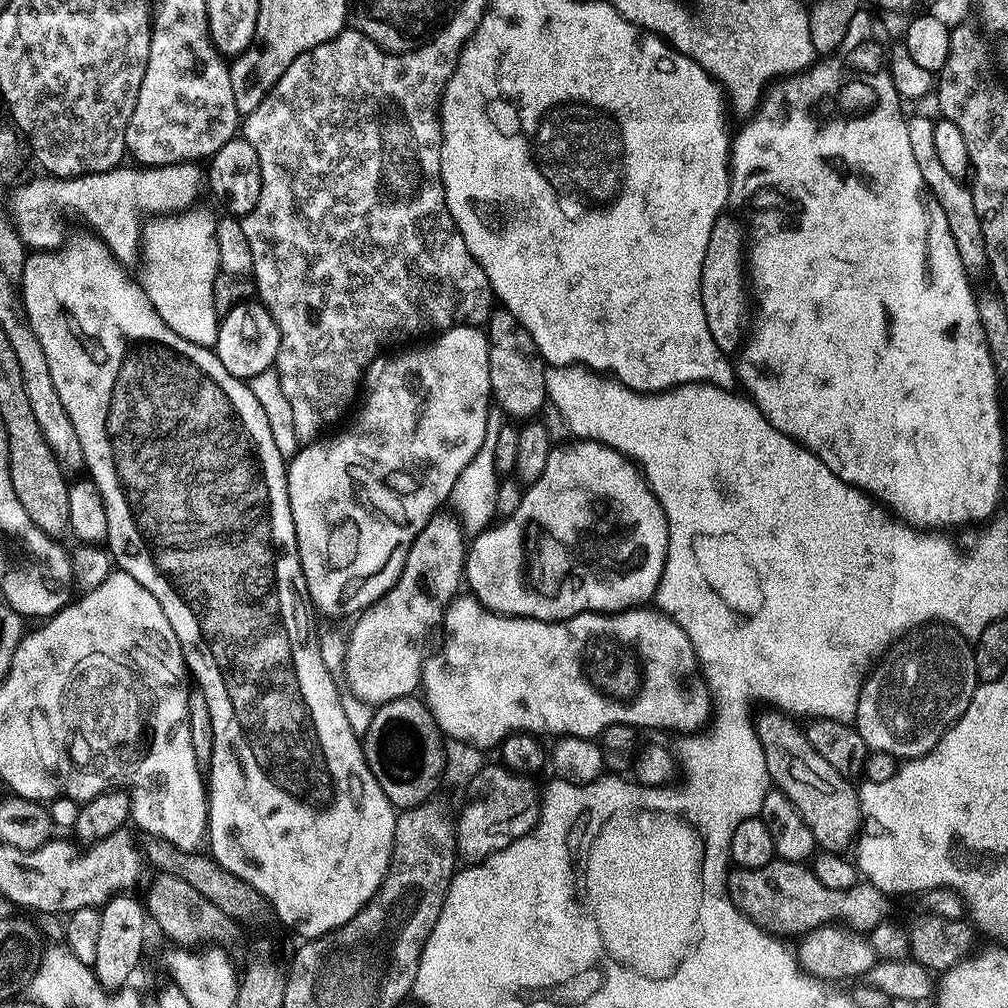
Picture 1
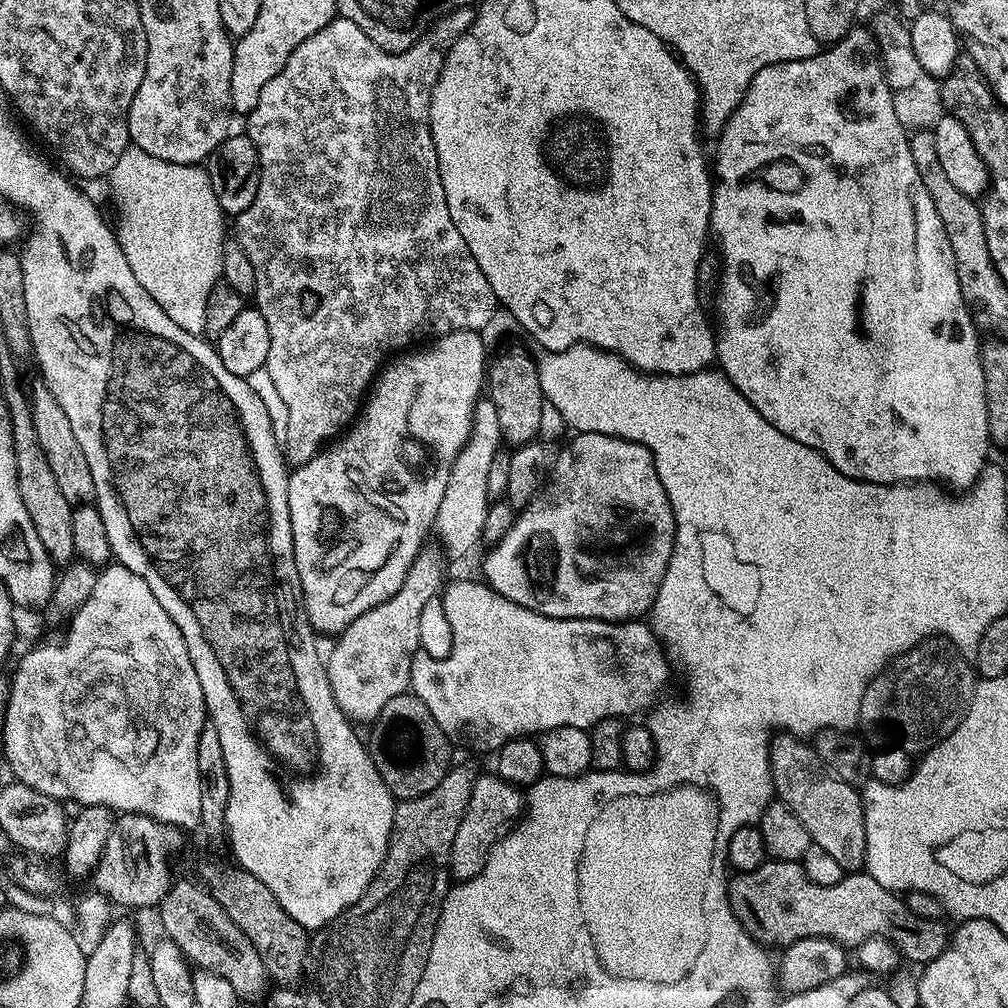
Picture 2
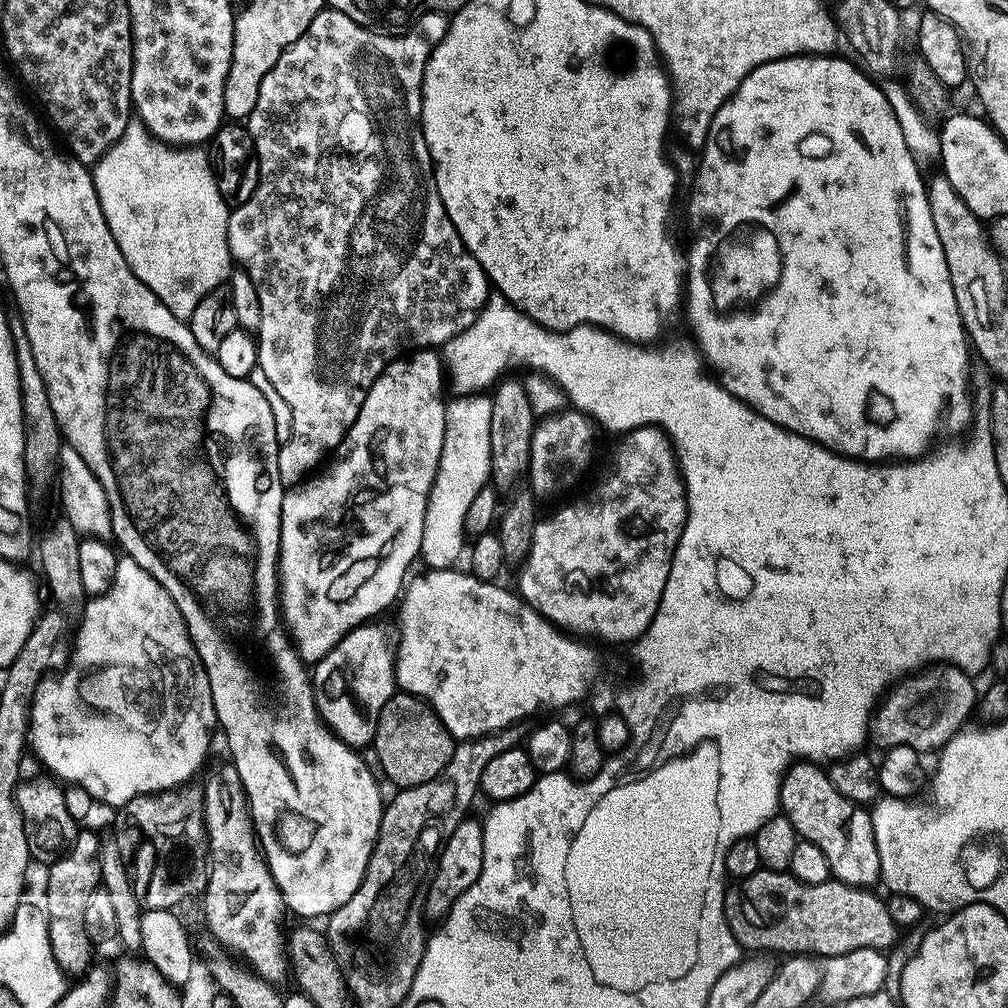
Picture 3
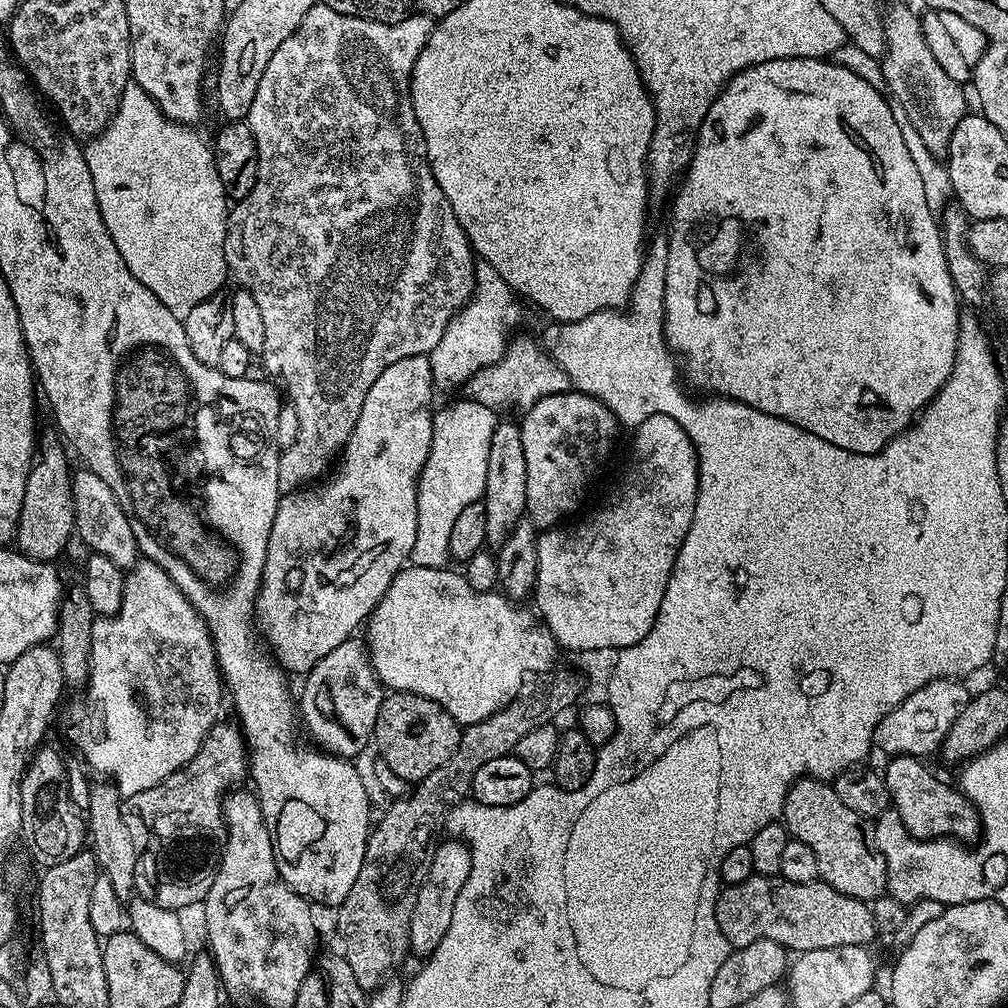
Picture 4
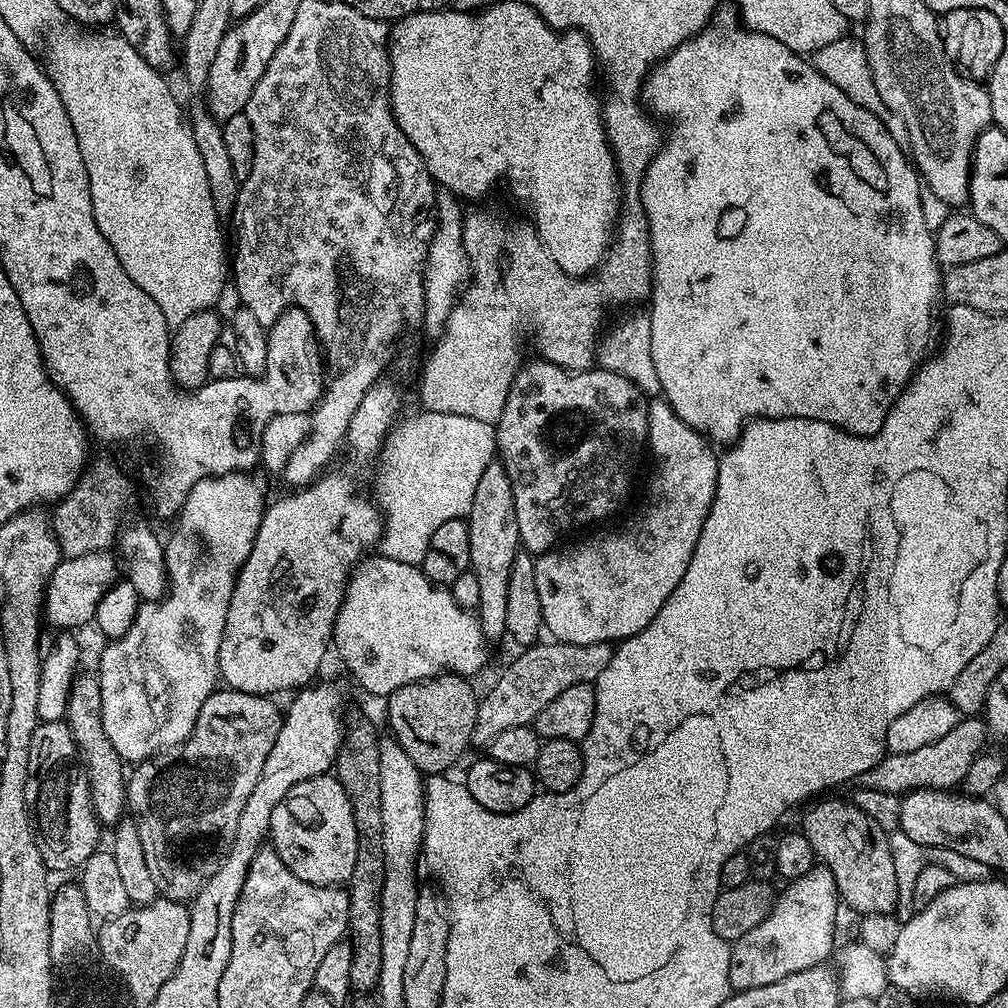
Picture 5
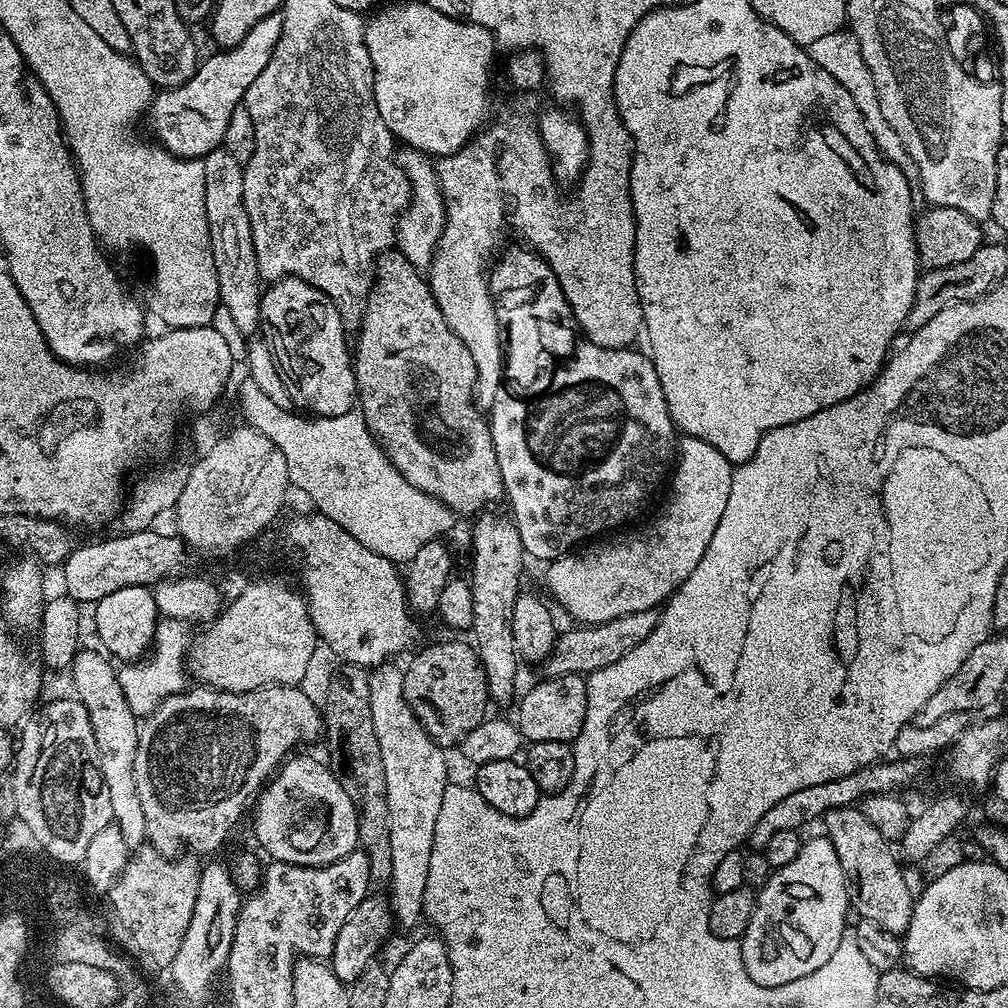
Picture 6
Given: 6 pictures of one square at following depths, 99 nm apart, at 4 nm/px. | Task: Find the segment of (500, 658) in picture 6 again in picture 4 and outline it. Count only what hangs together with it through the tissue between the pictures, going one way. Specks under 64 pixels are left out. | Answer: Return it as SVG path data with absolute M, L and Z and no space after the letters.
M501 419L494 430L494 438L490 438L490 459L486 462L486 486L484 487L482 503L486 510L486 541L489 545L493 544L493 546L499 546L507 539L512 527L514 527L519 520L525 519L526 516L526 456L522 451L522 434L520 433L520 426L515 419L513 421Z

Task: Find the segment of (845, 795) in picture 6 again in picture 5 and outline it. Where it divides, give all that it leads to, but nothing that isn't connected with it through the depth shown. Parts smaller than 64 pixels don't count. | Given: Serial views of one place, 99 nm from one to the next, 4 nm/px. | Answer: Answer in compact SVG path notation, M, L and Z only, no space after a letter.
M976 714L961 718L958 726L950 730L938 742L930 742L919 750L910 750L910 754L885 754L878 766L870 766L866 774L858 778L859 787L870 790L882 790L882 794L894 794L902 797L905 793L917 791L920 788L932 788L934 791L946 792L956 790L963 785L970 765L985 751L984 739L989 739L990 733L981 717Z

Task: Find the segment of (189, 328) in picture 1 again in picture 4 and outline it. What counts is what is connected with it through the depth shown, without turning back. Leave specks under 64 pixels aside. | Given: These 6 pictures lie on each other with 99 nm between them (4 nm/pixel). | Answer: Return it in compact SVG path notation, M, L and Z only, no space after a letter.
M129 82L111 120L84 148L90 178L94 178L98 210L106 230L110 230L110 238L114 238L114 246L118 246L118 254L122 254L122 262L179 320L187 318L190 310L204 299L221 291L224 279L227 281L230 276L224 257L230 201L224 193L222 178L218 178L213 149L196 130L168 119L142 86Z

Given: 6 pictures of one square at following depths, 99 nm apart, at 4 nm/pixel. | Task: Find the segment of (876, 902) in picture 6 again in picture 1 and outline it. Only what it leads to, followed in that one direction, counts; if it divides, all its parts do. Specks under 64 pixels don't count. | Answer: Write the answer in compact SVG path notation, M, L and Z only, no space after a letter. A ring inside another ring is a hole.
M768 710L755 717L756 737L766 754L769 781L794 802L814 833L817 849L843 853L853 847L860 830L860 794L849 777L838 774L806 738L804 728L789 713ZM796 723L796 724L795 724ZM853 784L853 785L852 785ZM848 848L848 849L844 849Z

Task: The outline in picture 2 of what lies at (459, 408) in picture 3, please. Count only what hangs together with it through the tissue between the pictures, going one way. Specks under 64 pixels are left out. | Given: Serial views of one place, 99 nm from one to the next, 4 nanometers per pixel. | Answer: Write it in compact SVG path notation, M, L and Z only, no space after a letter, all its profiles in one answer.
M481 398L472 415L472 433L466 446L450 470L450 482L446 482L446 494L442 494L442 506L438 506L435 535L449 557L464 556L475 544L481 543L482 526L488 513L488 487L486 486L490 462L494 454L501 451L502 437L498 426L498 413L494 411L494 402Z

